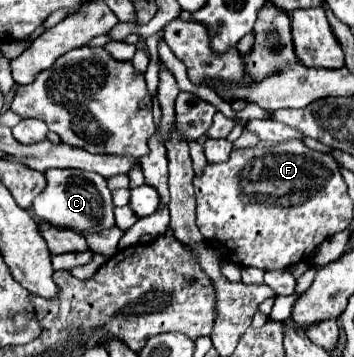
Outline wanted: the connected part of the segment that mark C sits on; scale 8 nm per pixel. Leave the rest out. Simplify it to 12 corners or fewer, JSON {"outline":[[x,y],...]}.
{"outline":[[48,169],[40,221],[78,235],[116,227],[98,173]]}

